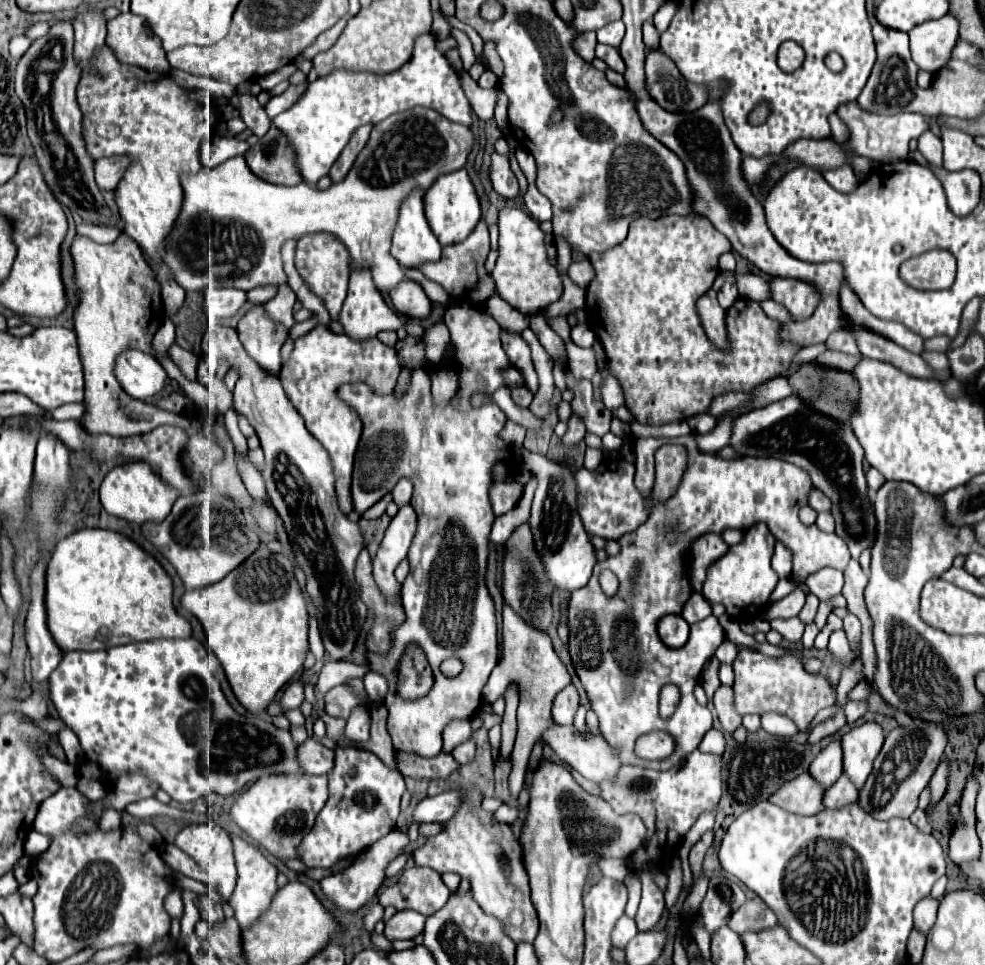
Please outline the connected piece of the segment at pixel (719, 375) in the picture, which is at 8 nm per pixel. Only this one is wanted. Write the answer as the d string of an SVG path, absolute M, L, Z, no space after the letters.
M664 216L660 220L636 218L624 242L612 250L590 254L596 276L586 288L586 310L590 328L596 332L606 352L604 368L598 368L592 378L596 402L602 400L600 386L604 378L614 376L624 390L625 404L635 421L666 424L704 414L718 394L728 390L748 392L752 386L764 382L764 378L774 378L788 370L794 354L800 352L800 346L780 338L782 324L768 318L760 308L760 302L738 298L726 310L728 350L716 348L700 324L696 300L712 286L719 274L718 258L730 249L732 246L726 236L720 234L706 218Z

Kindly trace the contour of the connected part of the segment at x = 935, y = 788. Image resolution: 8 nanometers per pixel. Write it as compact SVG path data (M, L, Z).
M942 760L940 766L936 768L932 780L930 780L930 788L932 788L932 802L938 802L948 786L948 774L950 774L950 764L948 760Z

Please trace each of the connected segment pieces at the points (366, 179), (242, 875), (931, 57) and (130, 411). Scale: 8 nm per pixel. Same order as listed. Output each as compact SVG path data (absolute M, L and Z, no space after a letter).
M416 106L410 112L392 114L386 120L378 122L372 128L370 140L358 154L352 170L344 176L342 182L332 184L328 190L318 190L304 182L296 186L268 184L260 180L256 174L252 174L242 156L234 156L216 168L208 168L202 164L202 170L196 174L180 174L184 202L174 222L174 230L166 238L168 242L162 254L164 262L170 266L172 274L176 274L176 282L184 290L192 290L192 286L204 284L204 288L222 286L246 292L256 286L270 286L270 284L278 286L286 282L280 256L280 248L286 238L298 240L302 234L308 232L332 232L350 250L352 268L372 266L374 260L374 282L382 292L390 292L404 280L404 270L388 252L400 204L408 198L410 190L414 188L428 190L438 176L462 168L472 150L472 144L474 138L468 126L456 124L440 116L432 108Z
M230 834L232 838L232 846L234 846L234 856L236 856L236 866L238 866L238 884L236 890L230 896L230 904L234 908L236 920L240 924L240 928L248 928L250 924L256 922L256 918L260 918L260 914L264 912L264 908L270 906L272 894L276 894L278 886L276 886L276 866L268 862L268 858L252 844L248 844L244 838Z
M950 14L944 18L924 22L908 32L910 54L918 68L926 72L936 72L944 62L948 62L952 48L958 42L958 20Z
M76 234L70 246L74 260L74 284L78 288L78 304L74 310L74 330L80 344L86 378L86 416L80 420L90 434L134 436L146 434L162 424L176 424L188 432L190 422L184 416L160 410L148 402L134 400L120 388L114 378L114 360L128 348L138 348L156 356L150 342L160 328L162 296L160 284L152 268L142 258L138 244L122 234L114 244L98 244Z

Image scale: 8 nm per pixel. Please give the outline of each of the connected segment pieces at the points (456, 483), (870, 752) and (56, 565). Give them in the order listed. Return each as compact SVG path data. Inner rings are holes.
M468 304L450 306L444 322L452 336L452 358L460 366L460 386L464 388L458 410L452 410L448 402L442 406L432 404L430 378L426 372L428 362L414 370L412 386L400 400L392 394L376 396L364 384L338 388L338 398L348 404L364 424L350 488L354 510L366 512L404 476L414 482L412 506L420 524L408 552L410 572L400 590L408 620L390 630L392 646L386 654L366 652L372 672L364 676L364 686L372 702L384 700L388 708L386 728L394 748L426 758L440 754L442 730L448 722L476 714L482 688L498 662L494 604L484 584L488 534L494 522L488 488L492 484L492 466L510 460L506 444L498 438L506 414L492 402L474 408L470 396L476 392L490 396L504 386L498 372L512 364L504 350L490 342L490 332L482 332L482 310ZM408 642L422 646L434 672L432 690L418 700L404 700L396 694L396 668L392 668L392 664L398 658L394 658L394 652L404 652ZM452 656L460 658L464 666L454 680L440 672L440 662Z
M864 722L842 736L844 768L850 768L850 778L860 790L872 772L872 762L880 752L884 732L878 722Z
M100 528L78 530L60 540L46 568L46 624L62 652L106 650L120 644L144 642L154 638L188 638L192 628L172 604L172 578L130 538Z

